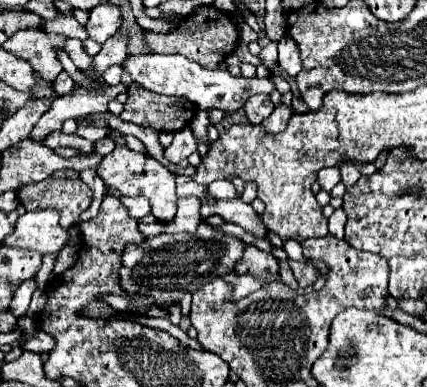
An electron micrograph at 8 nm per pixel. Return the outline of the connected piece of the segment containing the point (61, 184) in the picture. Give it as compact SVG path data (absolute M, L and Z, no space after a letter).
M72 169L56 171L38 183L26 183L16 189L16 195L18 195L18 201L26 207L26 211L42 211L42 209L58 211L60 225L64 229L70 229L74 225L74 221L88 209L88 205L92 201L92 189L80 179L80 173L72 171Z

